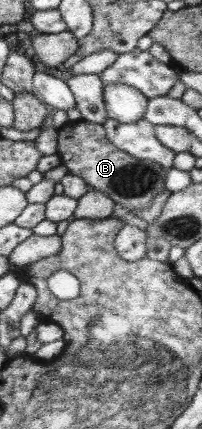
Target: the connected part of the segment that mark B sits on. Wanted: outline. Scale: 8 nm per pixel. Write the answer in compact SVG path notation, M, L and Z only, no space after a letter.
M83 119L67 122L58 130L57 153L61 157L62 164L67 167L68 174L81 177L91 189L104 193L129 212L147 208L154 201L154 197L158 197L162 191L166 191L164 183L166 183L167 169L155 161L139 160L118 149L106 138L105 129L102 125L96 125L96 123L90 123Z

